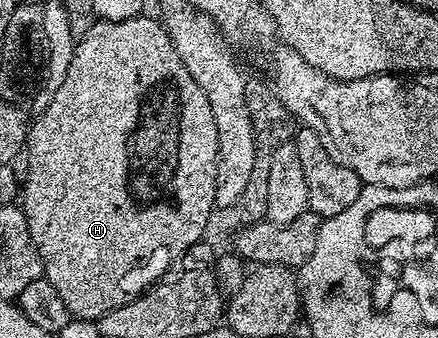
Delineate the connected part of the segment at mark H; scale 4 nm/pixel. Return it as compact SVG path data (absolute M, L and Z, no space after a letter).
M139 16L132 19L120 20L119 22L95 21L93 28L87 38L81 39L74 47L74 55L72 56L72 68L68 68L68 76L64 76L64 84L60 84L60 89L56 91L56 96L52 96L52 104L48 104L48 108L40 115L37 115L29 123L26 132L26 144L24 150L24 162L26 158L26 178L24 174L24 189L20 194L20 205L24 216L28 220L28 232L32 232L32 244L36 244L38 255L42 261L42 273L52 284L52 288L56 288L56 292L64 299L64 304L68 304L71 315L76 318L93 318L95 320L103 318L108 312L112 312L112 308L120 308L124 304L128 304L132 300L136 300L144 291L150 289L159 280L167 277L166 269L177 260L181 254L186 254L198 241L202 238L202 233L206 230L206 225L210 222L210 213L216 210L214 197L216 196L216 172L218 171L218 141L216 140L216 120L212 120L212 108L208 104L208 96L204 96L204 92L200 92L196 80L192 80L192 72L188 72L188 68L184 68L184 60L180 60L180 56L174 47L174 41L171 40L166 27L162 25L157 17L146 18Z

